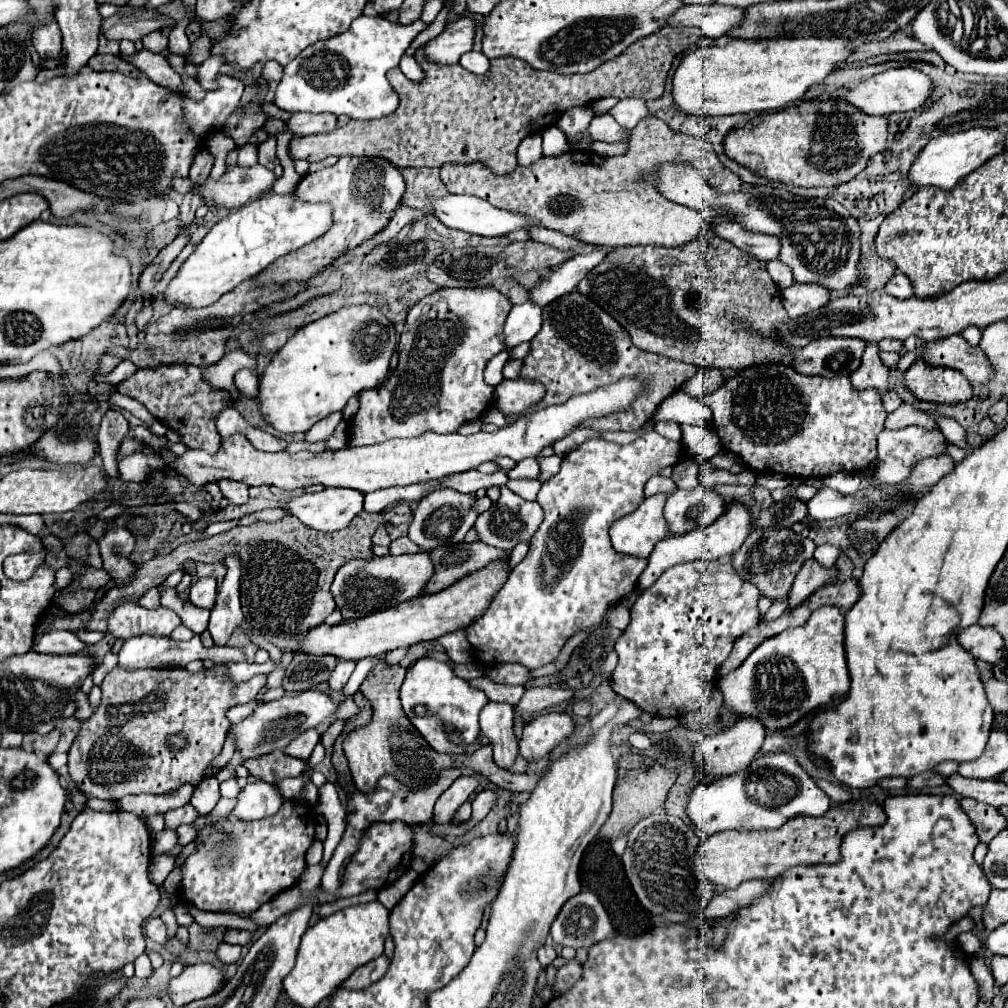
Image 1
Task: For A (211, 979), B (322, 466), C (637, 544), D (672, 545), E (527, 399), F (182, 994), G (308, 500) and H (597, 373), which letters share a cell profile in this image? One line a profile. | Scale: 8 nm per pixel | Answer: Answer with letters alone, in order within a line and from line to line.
A F
B
C
D
E
G
H

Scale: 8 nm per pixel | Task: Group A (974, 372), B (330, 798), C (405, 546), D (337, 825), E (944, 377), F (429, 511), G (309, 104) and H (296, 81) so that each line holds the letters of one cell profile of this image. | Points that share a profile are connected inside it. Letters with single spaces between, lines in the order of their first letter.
A
B D
C
E
F
G H

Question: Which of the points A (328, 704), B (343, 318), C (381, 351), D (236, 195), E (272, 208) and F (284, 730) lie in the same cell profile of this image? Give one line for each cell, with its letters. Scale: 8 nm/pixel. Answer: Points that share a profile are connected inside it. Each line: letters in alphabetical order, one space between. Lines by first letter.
A F
B C
D
E

